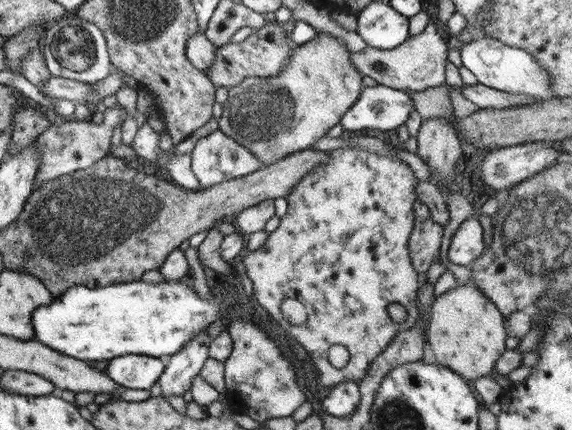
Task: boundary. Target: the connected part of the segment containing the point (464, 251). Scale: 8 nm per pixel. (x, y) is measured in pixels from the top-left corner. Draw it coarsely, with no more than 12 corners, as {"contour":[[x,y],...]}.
{"contour":[[470,216],[455,231],[448,258],[469,265],[486,249],[483,229]]}

